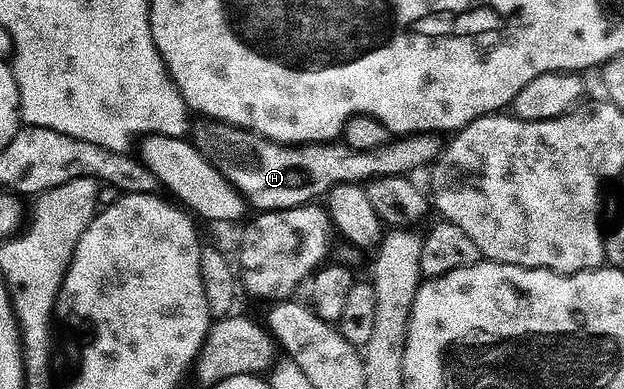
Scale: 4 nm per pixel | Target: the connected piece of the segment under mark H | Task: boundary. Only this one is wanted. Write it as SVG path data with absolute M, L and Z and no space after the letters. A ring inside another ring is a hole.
M200 120L197 126L195 123L190 134L194 145L226 176L229 187L235 193L237 190L256 210L296 210L315 198L323 199L346 181L346 150L340 144L280 146L237 126L211 120Z

